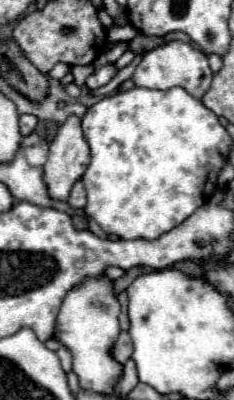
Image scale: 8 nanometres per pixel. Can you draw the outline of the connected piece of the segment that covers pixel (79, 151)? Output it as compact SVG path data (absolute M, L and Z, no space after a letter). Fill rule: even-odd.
M70 116L58 130L54 142L50 144L48 150L48 162L44 164L44 182L48 186L48 194L52 198L58 200L68 200L70 196L70 188L74 186L74 182L78 178L82 178L86 166L90 160L90 148L88 142L84 140L84 132L82 132L82 120L80 116Z

